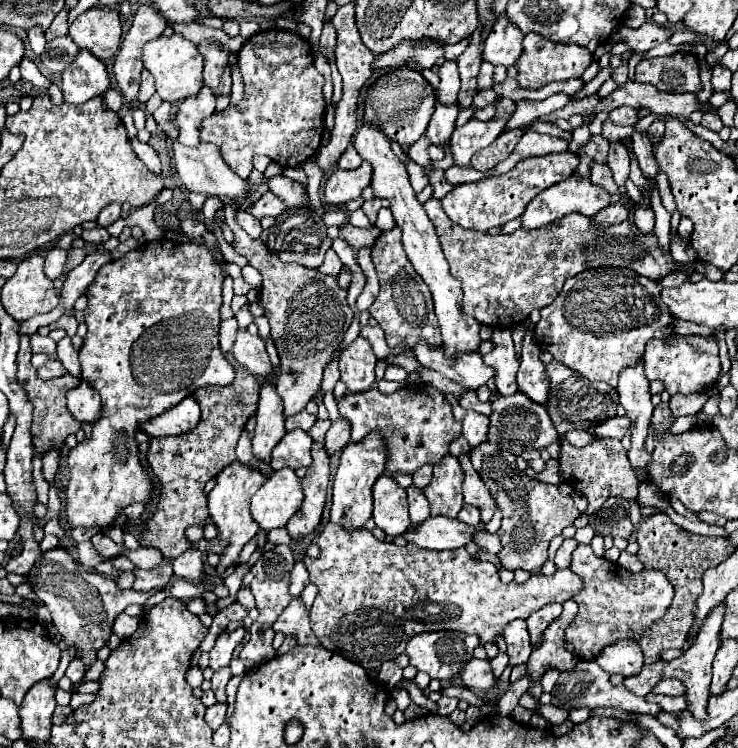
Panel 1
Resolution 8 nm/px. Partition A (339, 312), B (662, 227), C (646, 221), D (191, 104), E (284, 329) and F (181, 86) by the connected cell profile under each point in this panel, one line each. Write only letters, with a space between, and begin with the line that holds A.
A E
B
C
D
F

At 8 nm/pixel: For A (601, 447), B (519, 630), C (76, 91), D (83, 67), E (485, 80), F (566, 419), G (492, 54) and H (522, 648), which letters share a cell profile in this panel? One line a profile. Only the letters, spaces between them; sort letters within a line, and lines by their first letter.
A
B H
C D
E
F
G

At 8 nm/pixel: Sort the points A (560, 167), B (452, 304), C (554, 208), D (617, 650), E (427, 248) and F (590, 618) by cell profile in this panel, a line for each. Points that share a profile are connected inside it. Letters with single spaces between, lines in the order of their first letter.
A
B E
C
D
F

